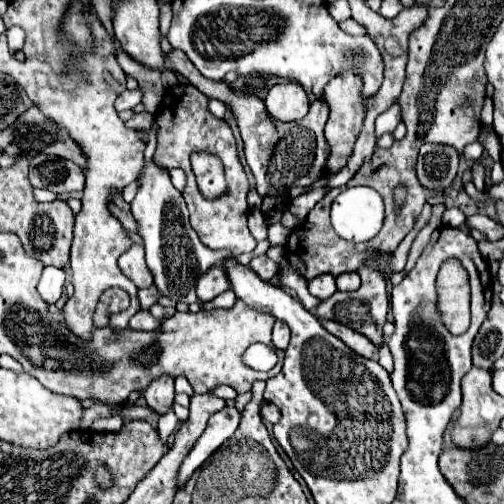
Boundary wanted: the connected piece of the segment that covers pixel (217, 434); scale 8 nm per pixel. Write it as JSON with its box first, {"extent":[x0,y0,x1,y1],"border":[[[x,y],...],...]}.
{"extent":[178,407,240,487],"border":[[[224,407],[208,419],[204,435],[198,439],[198,443],[192,447],[190,455],[186,455],[182,463],[182,471],[178,477],[180,487],[186,477],[190,477],[226,439],[230,439],[230,435],[234,435],[238,423],[240,423],[240,413],[236,407]]]}

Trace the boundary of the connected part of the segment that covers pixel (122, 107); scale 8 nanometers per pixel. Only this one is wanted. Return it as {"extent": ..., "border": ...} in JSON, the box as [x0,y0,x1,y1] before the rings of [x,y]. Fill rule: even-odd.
{"extent":[114,89,142,113],"border":[[[134,89],[134,91],[124,91],[124,93],[122,93],[122,95],[114,101],[114,107],[116,107],[116,111],[120,113],[120,111],[126,111],[126,109],[136,107],[136,105],[140,103],[140,99],[142,99],[140,89]]]}

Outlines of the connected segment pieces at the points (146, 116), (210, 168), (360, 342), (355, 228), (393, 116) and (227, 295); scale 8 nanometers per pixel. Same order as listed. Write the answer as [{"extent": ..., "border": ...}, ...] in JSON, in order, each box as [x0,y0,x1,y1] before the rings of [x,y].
[{"extent":[126,113,152,129],"border":[[[138,113],[138,115],[134,115],[130,121],[126,121],[126,127],[128,129],[150,129],[152,127],[152,115],[150,113]]]},{"extent":[190,151,226,199],"border":[[[198,151],[198,153],[190,155],[190,165],[196,175],[196,183],[198,183],[200,193],[206,199],[222,197],[222,191],[226,191],[222,161],[216,155]]]},{"extent":[324,321,374,357],"border":[[[324,321],[324,327],[336,335],[338,339],[342,339],[354,353],[362,355],[362,357],[372,357],[374,355],[374,345],[360,333],[356,333],[354,329],[342,325],[342,323],[336,323],[336,321]]]},{"extent":[332,187,384,243],"border":[[[370,187],[346,189],[332,201],[332,227],[342,239],[352,243],[370,241],[380,231],[384,217],[383,200]]]},{"extent":[376,101,400,137],"border":[[[396,101],[390,107],[390,111],[384,111],[382,115],[378,115],[378,119],[376,119],[376,137],[384,135],[384,131],[394,131],[398,123],[400,123],[400,105]]]},{"extent":[202,291,236,309],"border":[[[224,291],[222,293],[222,297],[216,297],[216,299],[212,299],[210,303],[204,303],[202,305],[202,309],[214,309],[214,307],[222,307],[222,309],[230,309],[232,305],[236,303],[236,295],[232,293],[232,291]]]}]

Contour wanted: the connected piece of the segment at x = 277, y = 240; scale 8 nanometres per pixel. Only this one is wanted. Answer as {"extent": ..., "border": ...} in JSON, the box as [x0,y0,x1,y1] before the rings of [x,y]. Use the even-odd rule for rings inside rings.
{"extent":[268,223,291,245],"border":[[[272,223],[272,225],[268,227],[268,241],[270,241],[272,245],[285,245],[290,234],[291,230],[280,225],[280,223]]]}

